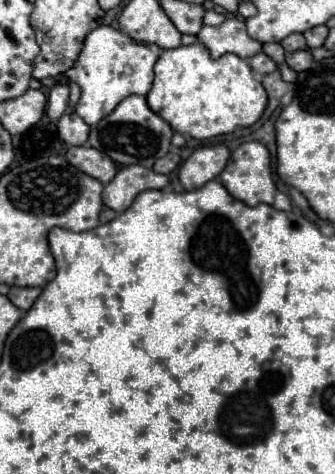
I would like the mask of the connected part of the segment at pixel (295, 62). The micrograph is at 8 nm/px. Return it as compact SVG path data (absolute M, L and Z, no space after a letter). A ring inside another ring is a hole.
M308 49L294 51L294 53L286 53L286 63L294 71L308 71L310 65L312 65L312 53Z

